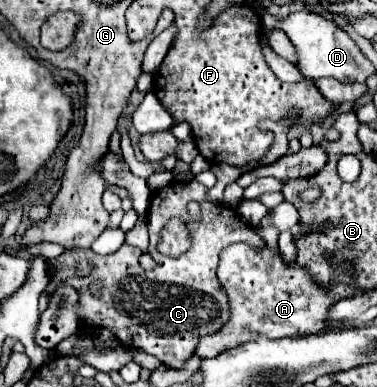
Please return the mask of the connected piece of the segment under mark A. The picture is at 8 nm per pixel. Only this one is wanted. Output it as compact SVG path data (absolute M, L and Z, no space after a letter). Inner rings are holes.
M230 244L220 254L218 264L218 280L228 292L230 300L230 320L228 324L214 336L204 338L196 356L214 358L224 350L230 350L238 344L254 340L258 336L268 338L286 338L298 336L304 332L314 332L322 326L322 320L332 304L342 298L354 296L352 286L334 286L332 290L324 290L312 282L312 278L298 266L286 266L280 256L272 256L268 248L256 252L248 244Z

